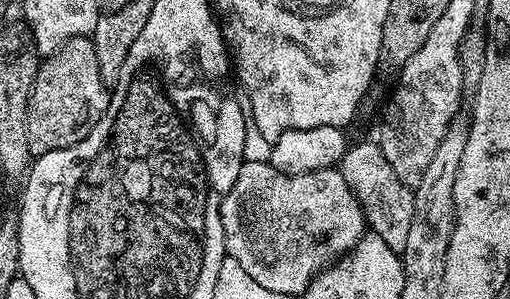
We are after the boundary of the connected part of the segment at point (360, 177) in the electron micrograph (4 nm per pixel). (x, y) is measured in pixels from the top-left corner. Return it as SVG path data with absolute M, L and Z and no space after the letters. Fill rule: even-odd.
M361 141L358 145L350 144L346 148L340 163L340 171L347 187L356 195L361 209L365 212L365 222L368 228L391 251L400 254L407 247L407 235L411 228L411 215L413 214L413 189L404 185L391 171L391 163L387 163L387 155L383 155L380 144Z

